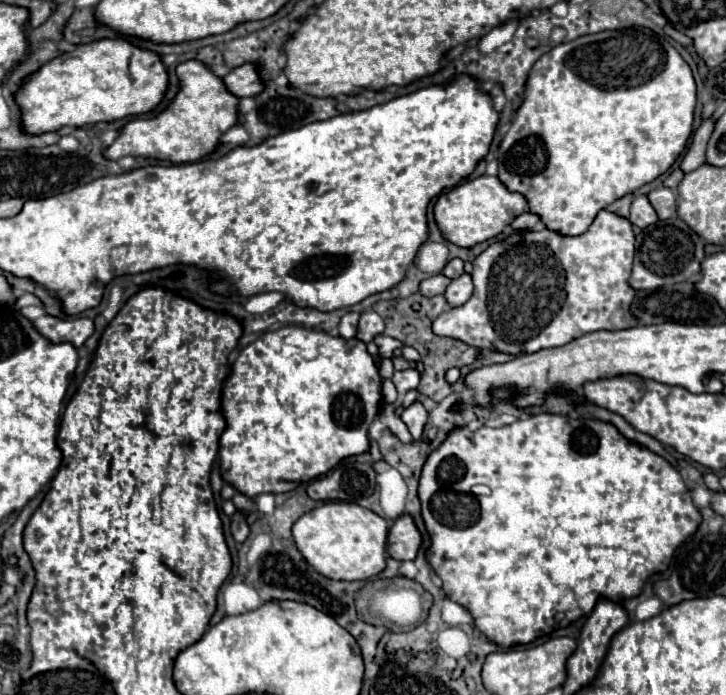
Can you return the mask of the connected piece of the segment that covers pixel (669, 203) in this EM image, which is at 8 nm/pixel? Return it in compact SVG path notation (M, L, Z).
M658 188L648 194L650 204L654 206L660 220L668 220L676 214L676 194L670 188Z

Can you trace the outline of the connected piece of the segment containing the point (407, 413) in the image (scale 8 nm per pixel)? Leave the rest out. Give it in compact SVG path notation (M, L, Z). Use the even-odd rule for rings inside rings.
M416 400L410 408L406 408L402 412L402 422L408 426L414 442L420 440L422 432L424 432L424 424L426 424L426 418L428 418L428 412L424 410L424 406Z

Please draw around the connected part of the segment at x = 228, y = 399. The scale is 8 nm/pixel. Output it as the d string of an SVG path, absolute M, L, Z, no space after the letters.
M282 326L264 332L238 354L222 388L222 412L226 418L226 430L220 436L222 478L248 498L264 492L290 492L326 474L340 460L364 454L368 450L368 428L380 412L380 402L378 366L364 342L356 338L344 340L304 326Z

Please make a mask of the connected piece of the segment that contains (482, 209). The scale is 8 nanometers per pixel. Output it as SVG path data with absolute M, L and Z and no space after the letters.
M480 176L440 194L434 204L434 220L448 242L462 248L472 248L484 240L498 236L516 216L526 212L526 208L528 204L522 194L506 190L506 186L496 176Z

